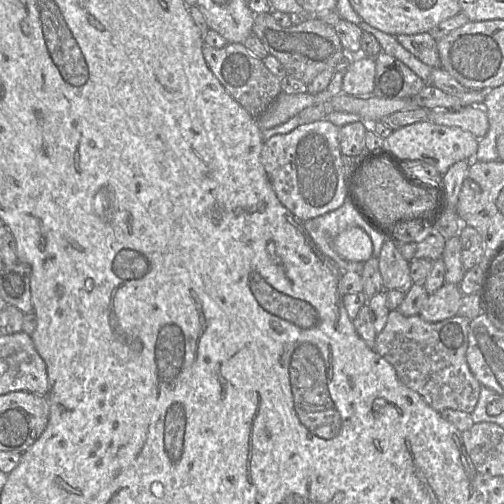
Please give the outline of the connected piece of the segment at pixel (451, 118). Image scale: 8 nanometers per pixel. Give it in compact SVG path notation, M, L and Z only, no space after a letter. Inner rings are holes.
M466 106L458 110L430 110L427 121L448 127L459 127L477 139L484 137L489 129L489 120L482 106Z

